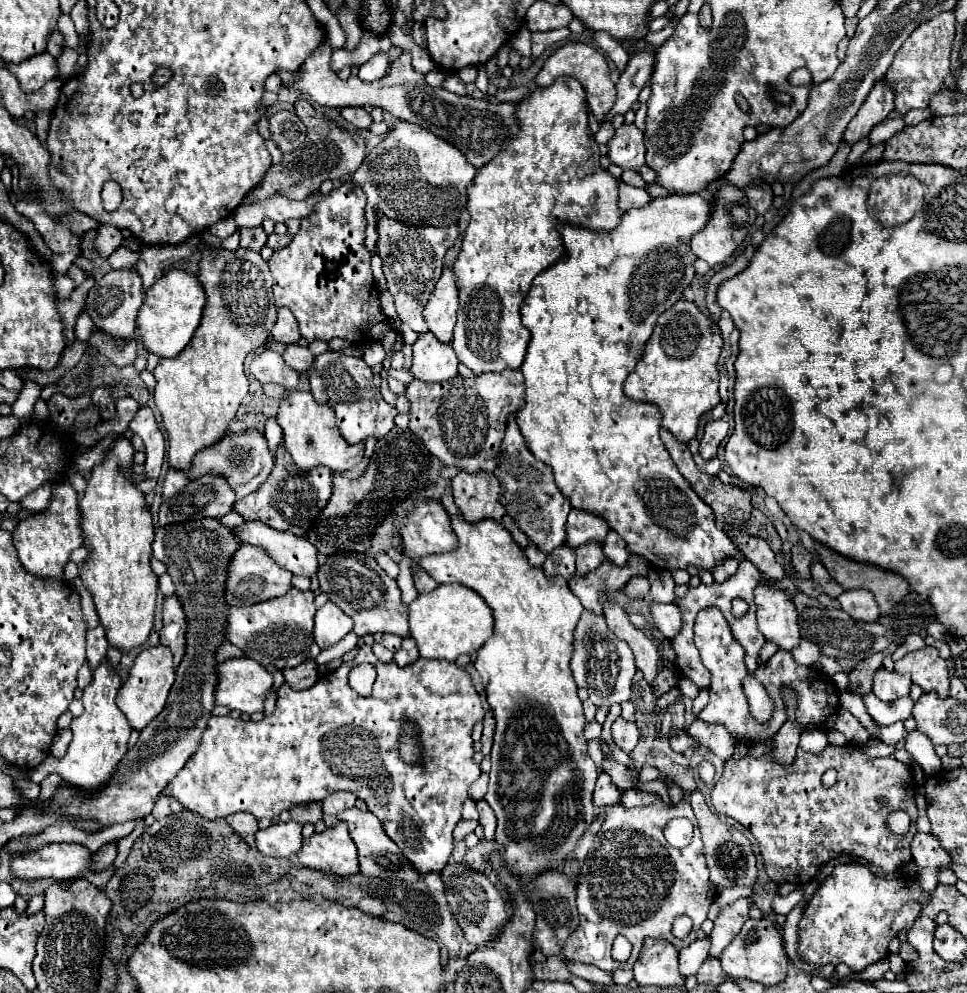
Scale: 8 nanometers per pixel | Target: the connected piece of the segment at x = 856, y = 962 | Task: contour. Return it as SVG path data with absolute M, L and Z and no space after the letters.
M839 863L833 867L831 875L817 889L815 897L807 903L803 919L799 921L799 957L811 965L839 965L847 963L855 973L861 973L867 965L887 957L889 941L901 931L911 929L911 925L921 917L923 907L929 901L929 893L923 893L915 877L875 877L867 865L861 863Z

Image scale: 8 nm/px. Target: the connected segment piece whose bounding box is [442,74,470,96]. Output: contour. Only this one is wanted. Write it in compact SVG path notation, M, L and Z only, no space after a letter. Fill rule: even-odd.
M456 74L447 77L442 85L442 88L460 96L470 95L467 92L464 83L459 79L459 77L457 77Z

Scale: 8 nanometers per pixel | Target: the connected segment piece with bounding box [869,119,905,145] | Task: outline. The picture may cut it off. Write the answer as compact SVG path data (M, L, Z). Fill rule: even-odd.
M887 119L887 121L883 121L883 123L879 123L879 125L873 127L873 131L869 135L869 141L871 141L871 145L887 141L891 135L899 133L903 127L905 127L903 119Z

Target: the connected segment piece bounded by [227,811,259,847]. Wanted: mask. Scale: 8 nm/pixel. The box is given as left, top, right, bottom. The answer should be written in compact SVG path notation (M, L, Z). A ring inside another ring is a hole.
M233 813L227 817L227 823L233 827L233 831L247 841L249 847L255 847L255 833L257 833L257 819L251 813Z

